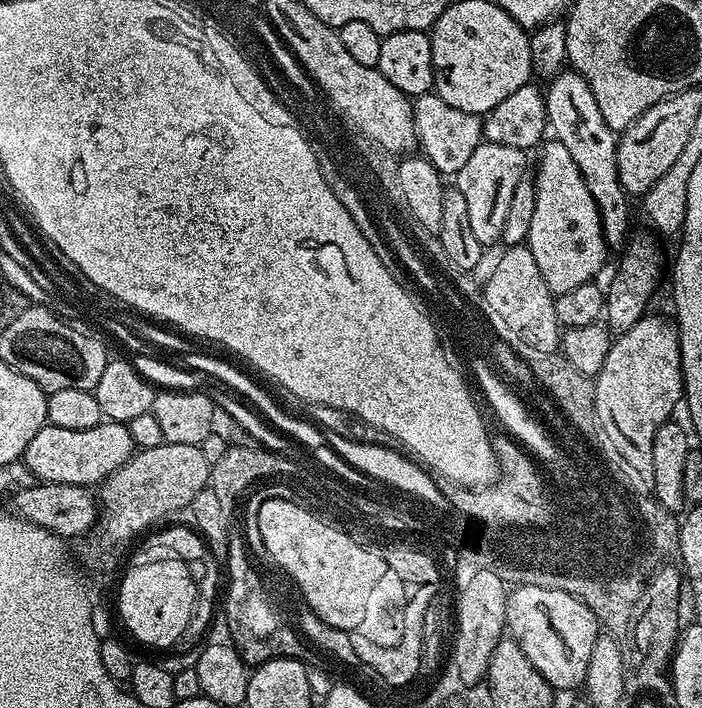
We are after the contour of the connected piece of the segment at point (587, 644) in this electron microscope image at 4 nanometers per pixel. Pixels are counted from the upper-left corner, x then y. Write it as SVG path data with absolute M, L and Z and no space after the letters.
M530 582L521 588L513 587L509 591L506 618L506 628L511 639L516 640L518 646L522 646L522 654L526 654L534 670L538 670L538 674L542 674L542 678L550 682L553 690L576 687L579 689L583 685L590 666L590 650L594 650L594 642L602 634L602 625L596 620L589 606L584 605L578 597L572 597L560 589L548 589L536 582Z

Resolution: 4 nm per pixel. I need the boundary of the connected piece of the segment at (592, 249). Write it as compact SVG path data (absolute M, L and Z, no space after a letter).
M548 138L539 152L540 161L534 175L534 218L530 221L526 247L534 254L534 262L538 262L542 278L546 278L546 286L550 286L556 296L561 296L566 290L574 290L574 286L590 284L597 279L596 275L608 260L610 246L604 241L598 206L594 206L594 198L590 198L590 190L586 190L586 182L578 166L574 166L566 146L555 138Z

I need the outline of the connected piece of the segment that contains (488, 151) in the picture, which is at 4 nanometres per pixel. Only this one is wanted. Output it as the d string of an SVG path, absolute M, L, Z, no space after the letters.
M482 142L474 150L474 154L470 154L466 166L462 166L460 173L454 177L455 188L462 190L462 195L466 198L466 214L470 217L470 231L482 245L500 244L502 226L506 222L506 214L514 190L518 182L526 176L524 156L525 153L514 146Z

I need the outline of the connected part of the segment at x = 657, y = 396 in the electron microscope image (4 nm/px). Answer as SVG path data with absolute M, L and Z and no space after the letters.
M646 314L630 330L619 333L610 346L610 354L606 354L606 363L596 377L596 393L594 406L597 421L604 427L607 437L614 442L620 454L620 465L630 466L630 474L640 478L642 482L654 483L654 434L664 424L673 419L672 411L681 407L684 398L684 375L682 374L682 358L680 357L680 335L675 323L664 316Z

